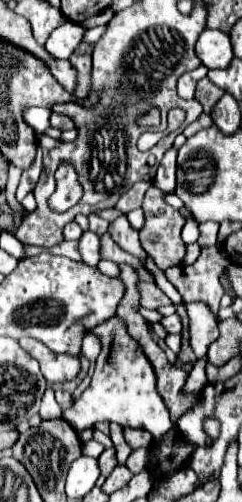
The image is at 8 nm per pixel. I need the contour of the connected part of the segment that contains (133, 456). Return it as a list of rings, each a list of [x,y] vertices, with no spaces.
[[[149,447],[133,450],[132,453],[130,453],[130,457],[128,457],[128,461],[126,461],[126,467],[128,467],[134,475],[138,475],[140,471],[145,471],[148,464],[149,452]]]

